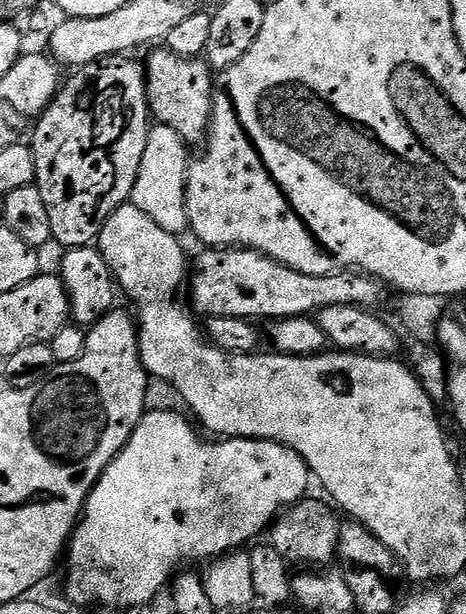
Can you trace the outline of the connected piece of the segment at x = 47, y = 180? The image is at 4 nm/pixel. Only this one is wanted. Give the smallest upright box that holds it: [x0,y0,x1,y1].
[30,56,150,250]

